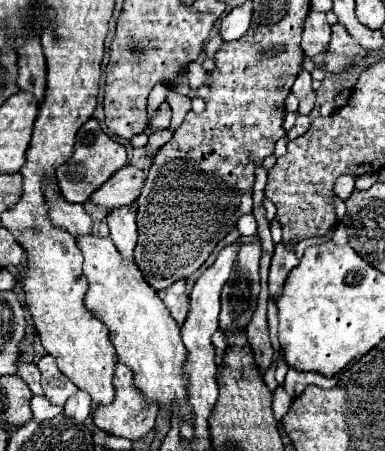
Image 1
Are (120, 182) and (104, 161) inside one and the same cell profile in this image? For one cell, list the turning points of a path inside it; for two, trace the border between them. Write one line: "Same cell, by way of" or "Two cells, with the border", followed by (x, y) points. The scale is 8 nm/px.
Two cells, with the border (89, 201), (90, 196), (98, 188), (101, 188), (120, 168), (127, 166), (129, 163)

